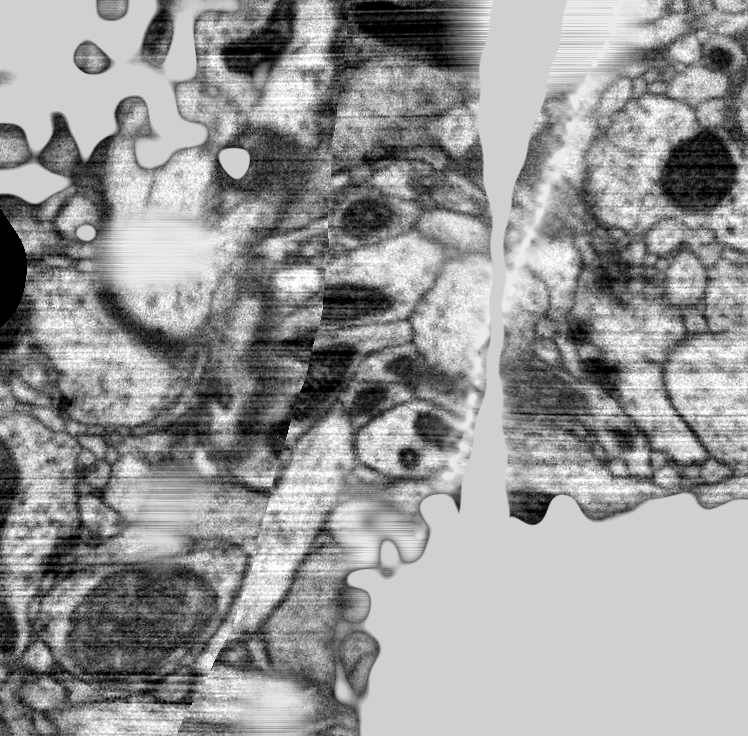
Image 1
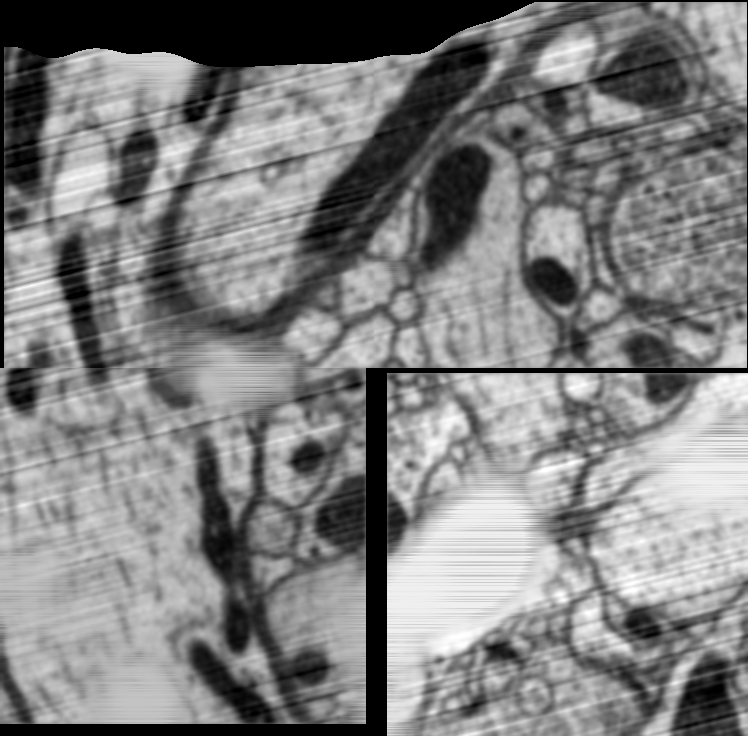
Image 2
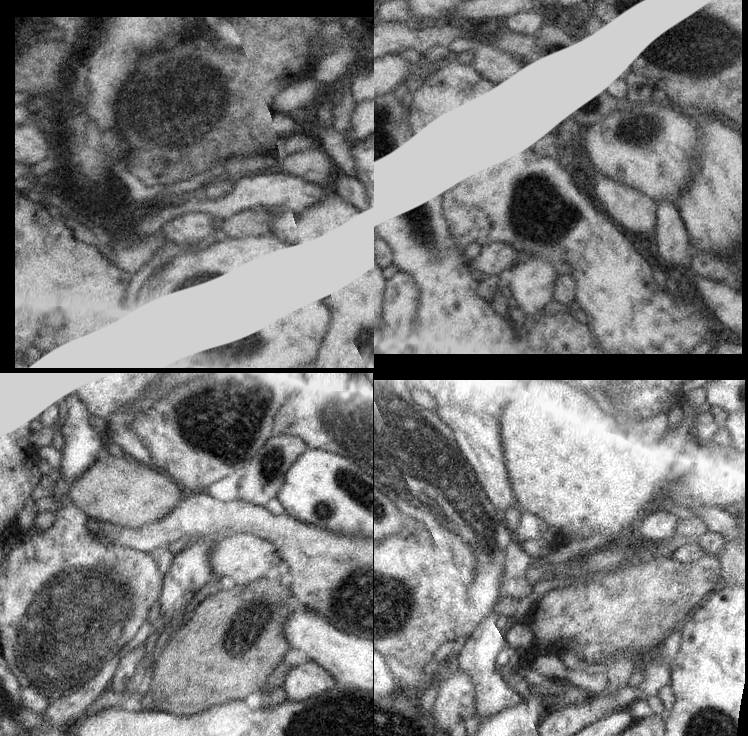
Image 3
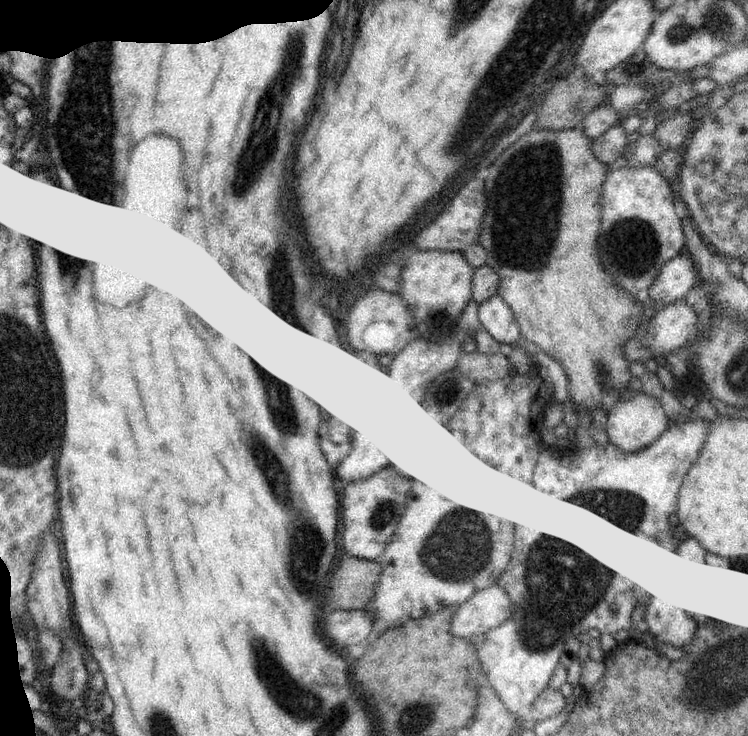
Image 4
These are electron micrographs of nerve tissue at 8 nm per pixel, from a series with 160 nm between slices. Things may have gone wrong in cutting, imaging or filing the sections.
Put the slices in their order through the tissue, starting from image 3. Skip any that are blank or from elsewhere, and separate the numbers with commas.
3, 1, 4, 2

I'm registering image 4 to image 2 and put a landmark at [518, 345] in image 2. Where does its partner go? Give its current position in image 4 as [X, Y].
[614, 312]

